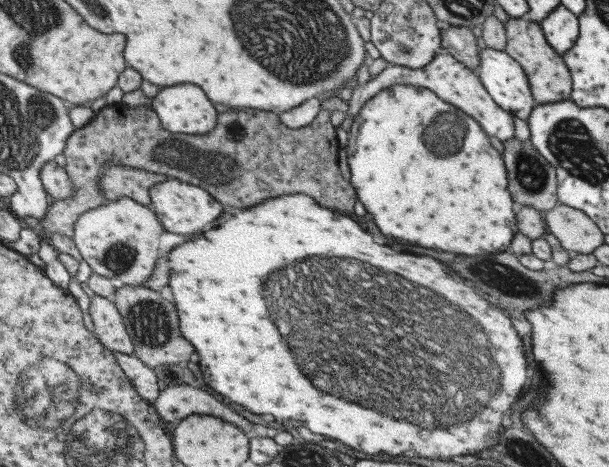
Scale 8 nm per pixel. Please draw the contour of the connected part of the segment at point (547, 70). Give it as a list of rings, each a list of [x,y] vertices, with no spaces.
[[[508,17],[504,23],[504,30],[505,49],[503,52],[522,67],[527,76],[531,97],[536,103],[555,103],[556,101],[569,100],[572,81],[568,67],[562,61],[562,57],[547,45],[537,22]]]

